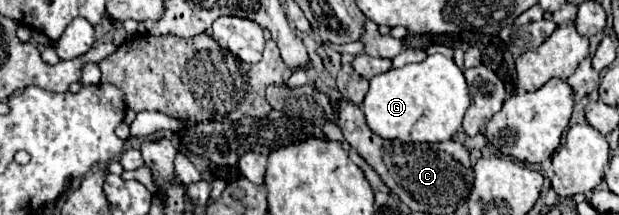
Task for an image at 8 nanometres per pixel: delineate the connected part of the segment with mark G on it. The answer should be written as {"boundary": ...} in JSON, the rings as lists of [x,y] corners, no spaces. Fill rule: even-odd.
{"boundary":[[[430,55],[422,63],[404,65],[372,77],[370,91],[362,101],[368,127],[382,139],[398,139],[402,143],[434,143],[452,139],[452,135],[462,127],[462,117],[468,107],[468,83],[460,67],[444,55]]]}

